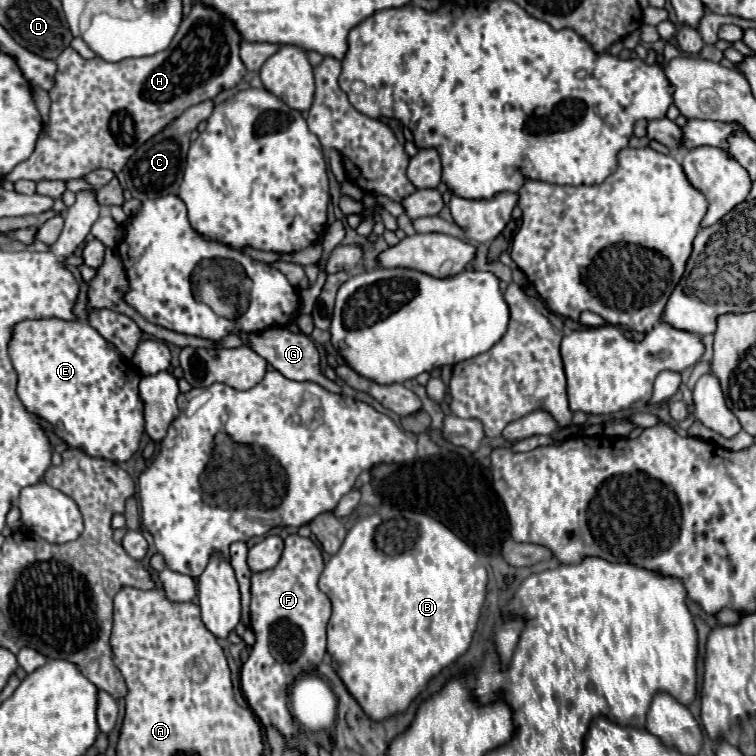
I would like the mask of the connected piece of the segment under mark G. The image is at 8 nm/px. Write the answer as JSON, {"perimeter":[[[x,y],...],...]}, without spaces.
{"perimeter":[[[268,328],[264,332],[252,332],[248,334],[248,346],[256,350],[270,366],[274,366],[282,376],[296,380],[296,382],[316,382],[322,388],[330,392],[342,392],[340,386],[336,386],[332,380],[328,380],[320,370],[320,354],[306,334],[294,334],[288,328]]]}

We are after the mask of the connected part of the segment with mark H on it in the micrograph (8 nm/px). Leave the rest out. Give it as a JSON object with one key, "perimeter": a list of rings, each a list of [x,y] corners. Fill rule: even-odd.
{"perimeter":[[[196,2],[188,16],[182,20],[178,34],[172,40],[172,46],[168,46],[168,50],[162,50],[160,54],[154,54],[152,58],[128,58],[124,62],[110,64],[100,58],[84,60],[76,50],[66,48],[56,58],[58,72],[54,76],[54,86],[50,90],[50,116],[42,136],[38,138],[36,150],[28,160],[20,162],[10,174],[6,174],[4,180],[16,182],[20,178],[28,178],[34,182],[68,182],[74,178],[84,178],[98,168],[110,168],[114,174],[118,174],[140,144],[158,134],[186,108],[200,104],[208,98],[214,98],[220,90],[234,88],[242,80],[242,76],[246,74],[246,66],[238,56],[240,42],[242,36],[232,20],[228,20],[216,8]]]}

